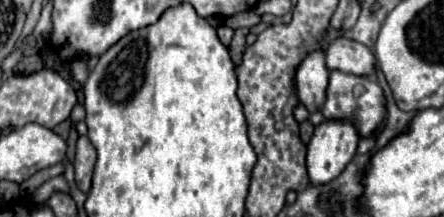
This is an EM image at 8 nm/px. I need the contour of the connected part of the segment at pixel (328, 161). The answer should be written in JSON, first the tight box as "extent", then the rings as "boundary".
{"extent":[307,120,359,186],"boundary":[[[329,120],[315,128],[307,146],[307,174],[313,186],[335,180],[355,156],[359,134],[353,124]]]}

